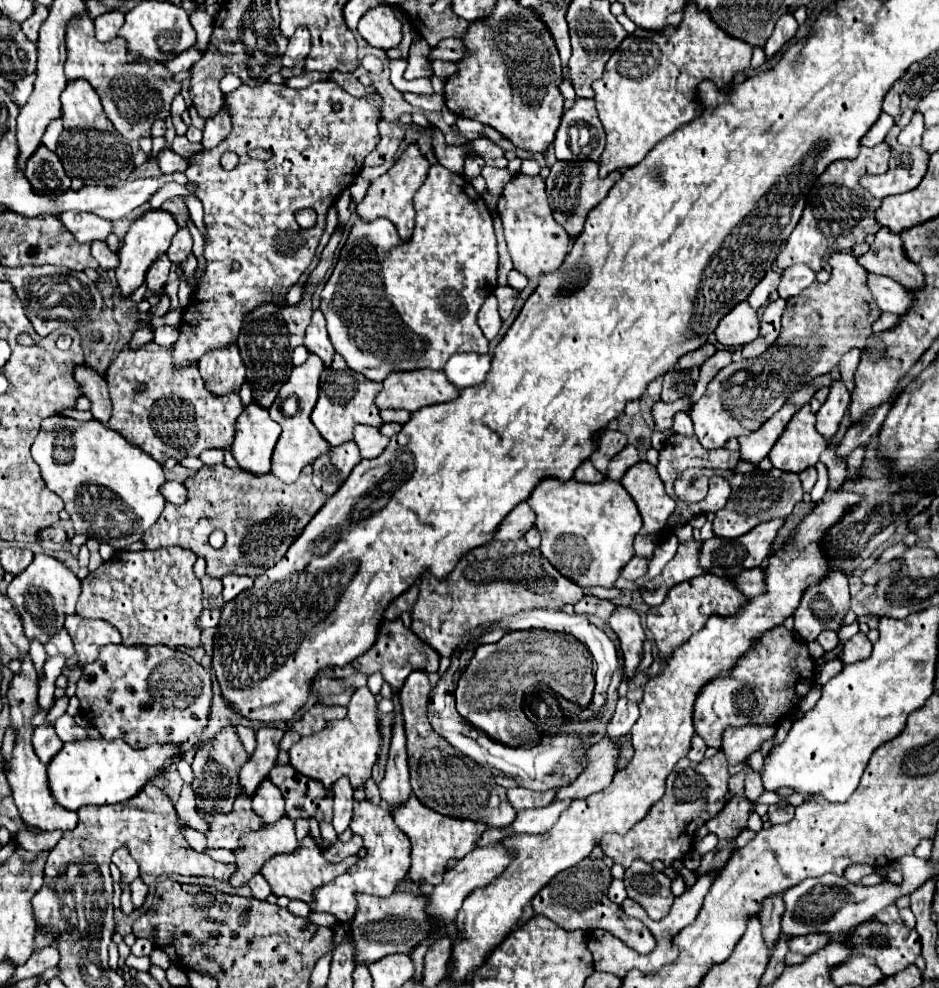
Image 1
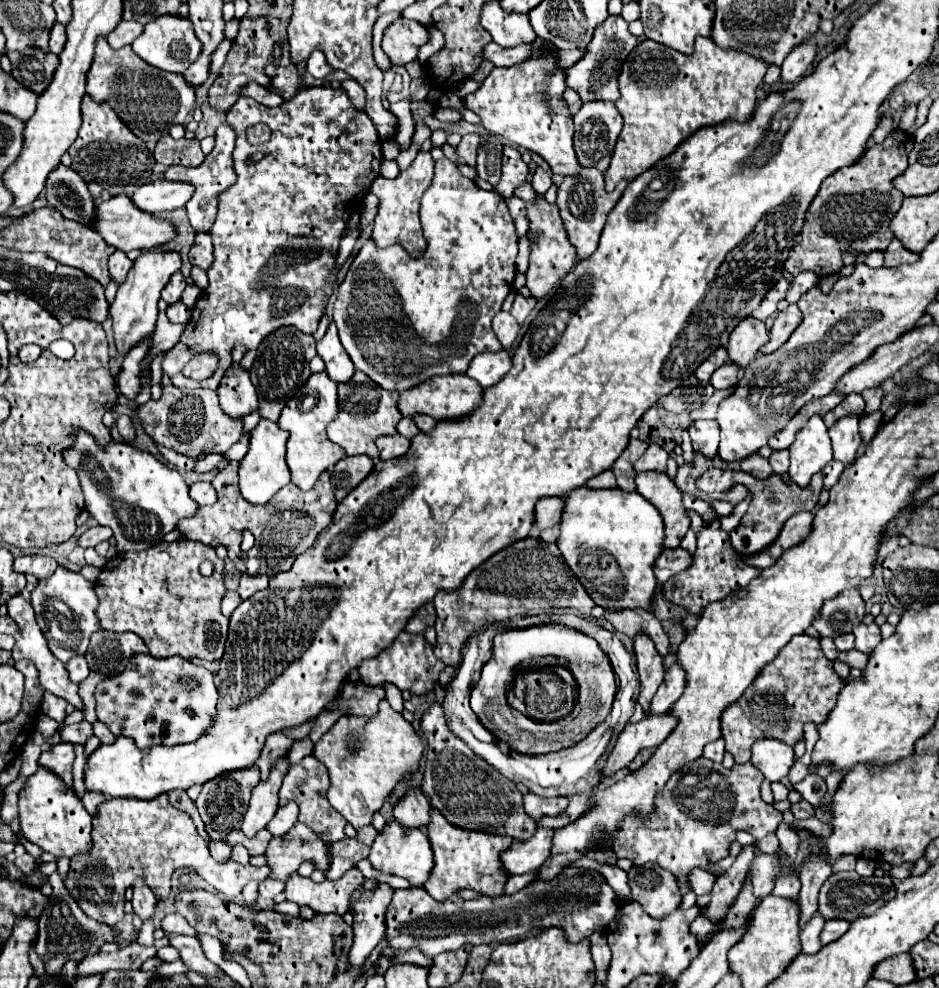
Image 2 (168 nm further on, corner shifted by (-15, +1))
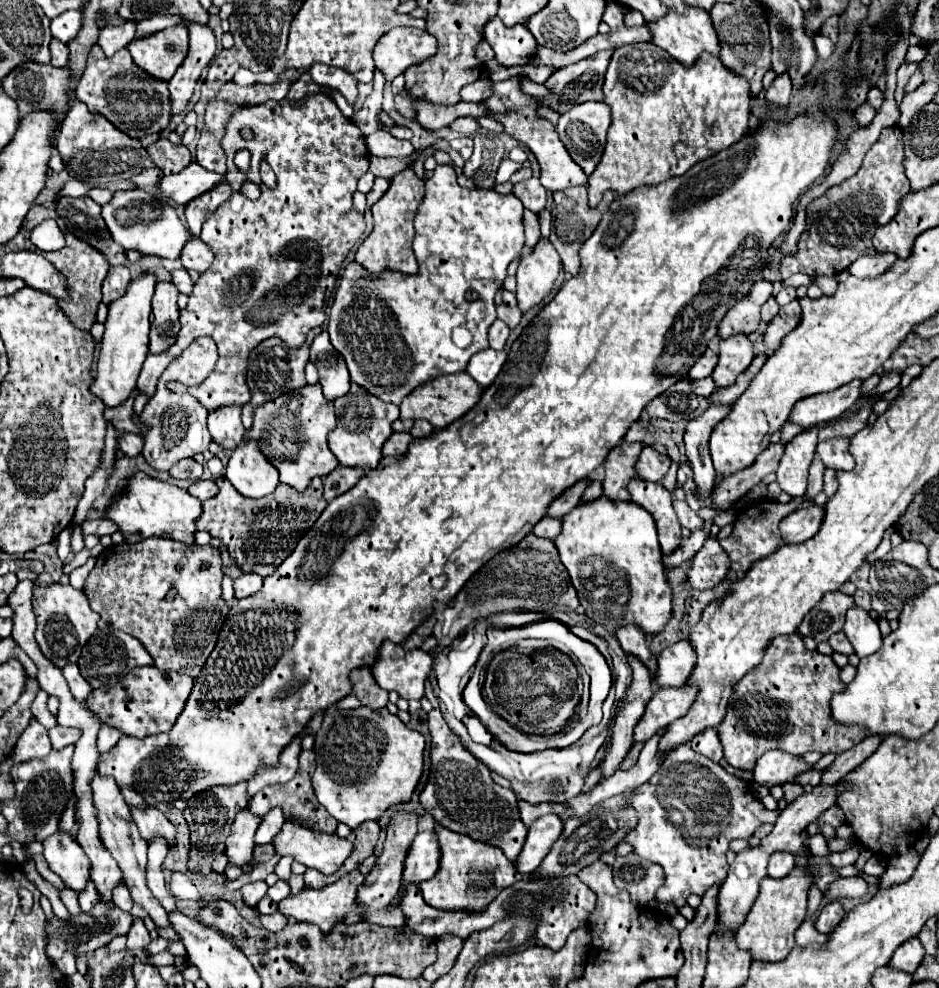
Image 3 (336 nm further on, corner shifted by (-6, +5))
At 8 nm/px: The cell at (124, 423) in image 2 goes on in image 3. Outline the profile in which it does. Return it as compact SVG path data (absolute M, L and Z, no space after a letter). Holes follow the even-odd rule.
M125 434L121 440L119 440L119 450L129 456L129 458L135 458L141 454L143 450L143 440L137 436L137 434Z

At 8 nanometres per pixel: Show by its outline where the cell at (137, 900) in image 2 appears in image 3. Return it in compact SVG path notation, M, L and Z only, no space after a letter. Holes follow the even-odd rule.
M135 918L133 928L129 930L129 936L127 936L127 948L129 948L129 950L137 956L137 960L143 962L143 964L149 962L149 954L147 954L149 942L151 942L151 938L149 938L147 928L143 926L141 918Z

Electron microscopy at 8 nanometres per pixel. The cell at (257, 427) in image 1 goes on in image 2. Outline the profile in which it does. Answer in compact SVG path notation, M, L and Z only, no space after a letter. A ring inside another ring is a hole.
M262 418L258 426L250 432L250 450L240 462L240 492L248 502L264 504L268 502L282 486L290 482L290 472L286 466L286 440L288 432L282 430L276 422Z

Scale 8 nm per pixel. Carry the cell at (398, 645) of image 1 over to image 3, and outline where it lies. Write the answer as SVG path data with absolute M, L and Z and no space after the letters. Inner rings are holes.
M387 640L381 646L379 660L371 670L383 690L395 690L405 700L421 700L425 678L431 672L431 662L433 658L427 652L407 652Z

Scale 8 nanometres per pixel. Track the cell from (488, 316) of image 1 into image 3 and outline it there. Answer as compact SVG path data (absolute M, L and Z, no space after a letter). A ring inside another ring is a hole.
M495 320L493 326L489 328L489 346L491 346L493 350L503 350L503 348L505 348L505 342L507 342L507 338L509 338L509 332L511 332L511 330L505 326L505 322Z

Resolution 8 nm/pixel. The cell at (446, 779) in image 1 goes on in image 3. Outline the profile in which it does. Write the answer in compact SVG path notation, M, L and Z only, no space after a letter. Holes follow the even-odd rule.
M441 710L429 712L429 732L431 732L431 776L421 792L421 806L445 828L471 836L473 840L497 846L503 854L515 862L525 838L527 826L519 818L517 796L513 790L501 788L491 780L491 772L485 764L481 764L471 752L467 752L461 740L449 730L443 720Z

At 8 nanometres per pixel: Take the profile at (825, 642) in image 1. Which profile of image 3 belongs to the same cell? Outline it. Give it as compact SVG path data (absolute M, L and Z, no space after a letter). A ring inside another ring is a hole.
M843 632L833 634L833 636L829 638L829 644L831 644L831 648L833 648L835 652L845 654L845 656L849 656L849 654L853 654L853 652L855 652L855 650L853 650L853 646L851 646L851 642L847 640L847 636L845 636Z

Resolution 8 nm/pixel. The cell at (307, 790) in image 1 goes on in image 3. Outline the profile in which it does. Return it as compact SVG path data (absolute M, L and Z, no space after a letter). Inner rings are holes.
M303 750L301 752L301 758L299 758L299 772L295 774L295 778L287 784L275 784L275 786L267 786L263 788L261 792L257 792L251 800L249 800L249 806L247 810L251 810L251 814L255 816L265 816L271 808L279 806L283 810L283 816L287 814L287 818L291 822L297 822L297 824L303 824L305 828L311 828L311 830L317 830L317 832L327 832L327 834L335 834L335 828L337 828L337 820L315 800L315 794L313 794L313 786L311 786L311 776L315 772L315 754L311 750Z

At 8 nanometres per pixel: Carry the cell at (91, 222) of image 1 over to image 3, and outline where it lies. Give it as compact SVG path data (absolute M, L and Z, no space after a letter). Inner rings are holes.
M119 190L113 200L103 206L103 220L117 244L125 250L137 250L143 254L155 254L159 258L177 260L183 246L193 238L189 228L179 220L175 208L167 200L153 198L145 190Z

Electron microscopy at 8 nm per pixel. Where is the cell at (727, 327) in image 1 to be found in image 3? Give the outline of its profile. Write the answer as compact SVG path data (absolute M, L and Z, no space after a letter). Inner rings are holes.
M731 336L721 342L719 362L711 374L717 388L727 388L735 384L737 376L751 364L753 344L747 336Z

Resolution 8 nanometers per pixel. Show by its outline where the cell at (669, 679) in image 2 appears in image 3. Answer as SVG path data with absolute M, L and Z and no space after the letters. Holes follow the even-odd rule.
M681 640L681 642L665 648L659 656L655 684L659 688L683 686L689 680L689 676L695 668L695 662L697 662L697 654L689 640Z

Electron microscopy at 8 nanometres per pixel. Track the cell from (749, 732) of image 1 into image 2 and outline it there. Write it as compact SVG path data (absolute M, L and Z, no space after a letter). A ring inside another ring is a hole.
M760 738L752 744L750 762L764 774L766 780L774 782L788 774L796 756L794 750L776 738Z

